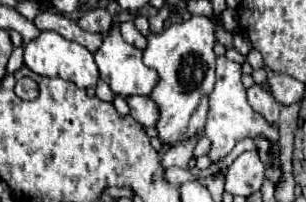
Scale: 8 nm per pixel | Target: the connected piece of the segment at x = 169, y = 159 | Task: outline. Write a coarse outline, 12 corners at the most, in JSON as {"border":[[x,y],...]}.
{"border":[[198,137],[160,153],[160,165],[188,167]]}

